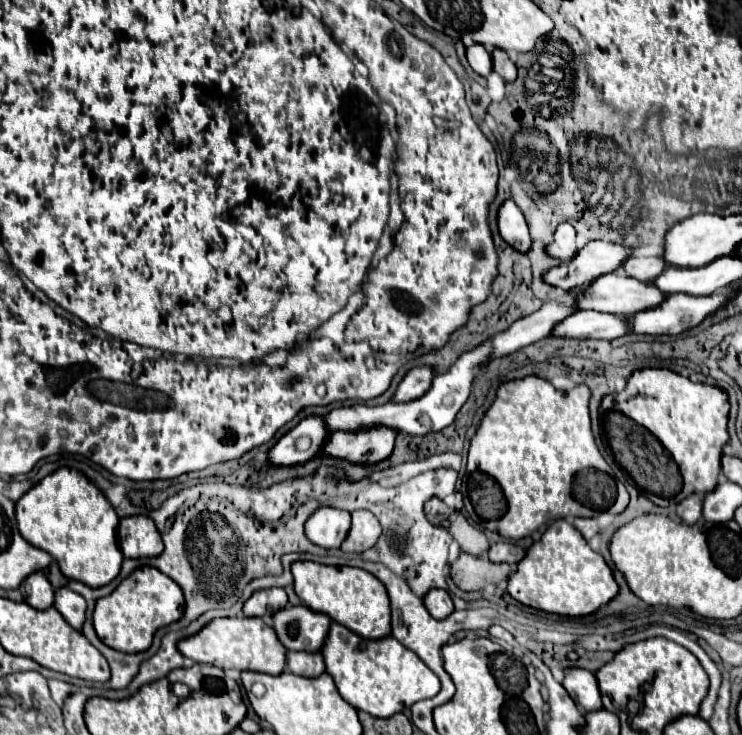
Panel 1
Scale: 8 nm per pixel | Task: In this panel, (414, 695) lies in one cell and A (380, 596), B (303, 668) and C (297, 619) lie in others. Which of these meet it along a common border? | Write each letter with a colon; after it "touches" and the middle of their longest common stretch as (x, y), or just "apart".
A: touches (366, 637)
B: touches (323, 660)
C: touches (324, 641)

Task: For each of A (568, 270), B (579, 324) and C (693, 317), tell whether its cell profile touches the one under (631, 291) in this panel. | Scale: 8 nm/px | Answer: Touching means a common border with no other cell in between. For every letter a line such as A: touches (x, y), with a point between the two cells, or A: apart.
A: touches (597, 278)
B: touches (602, 312)
C: touches (647, 308)

